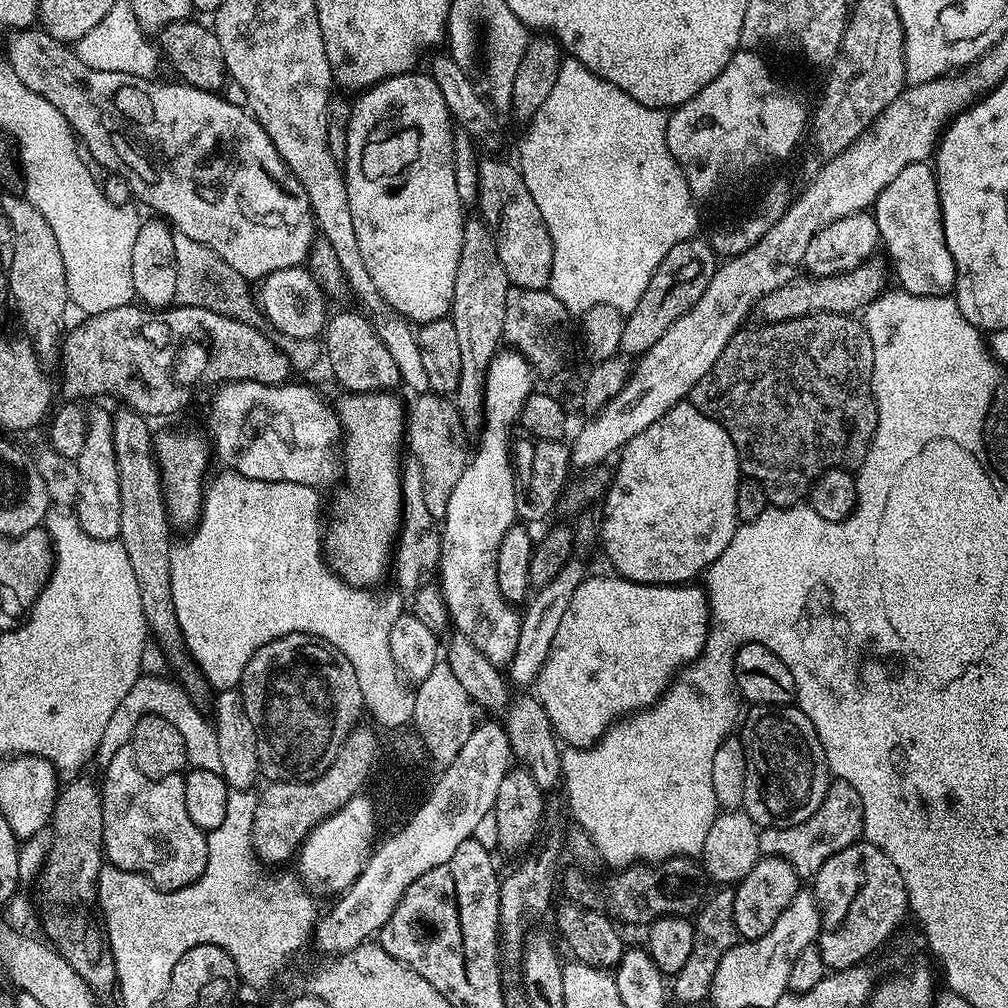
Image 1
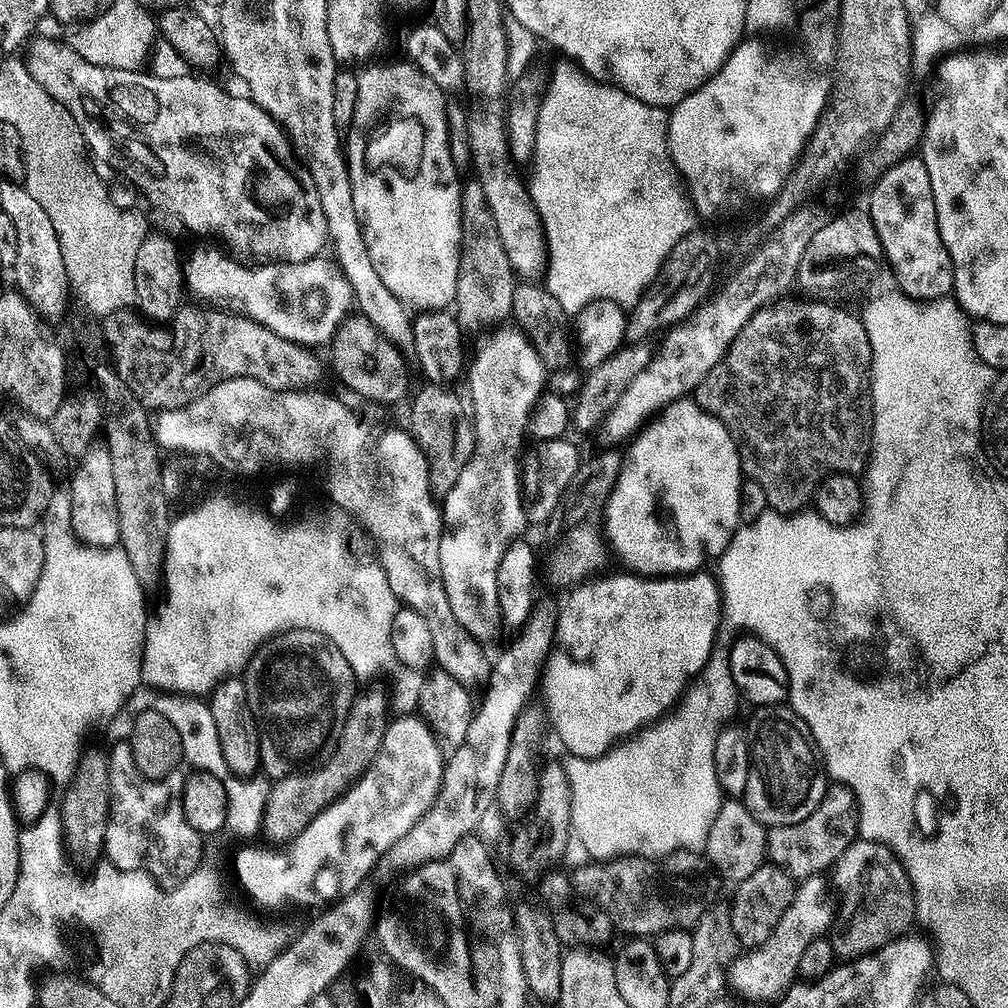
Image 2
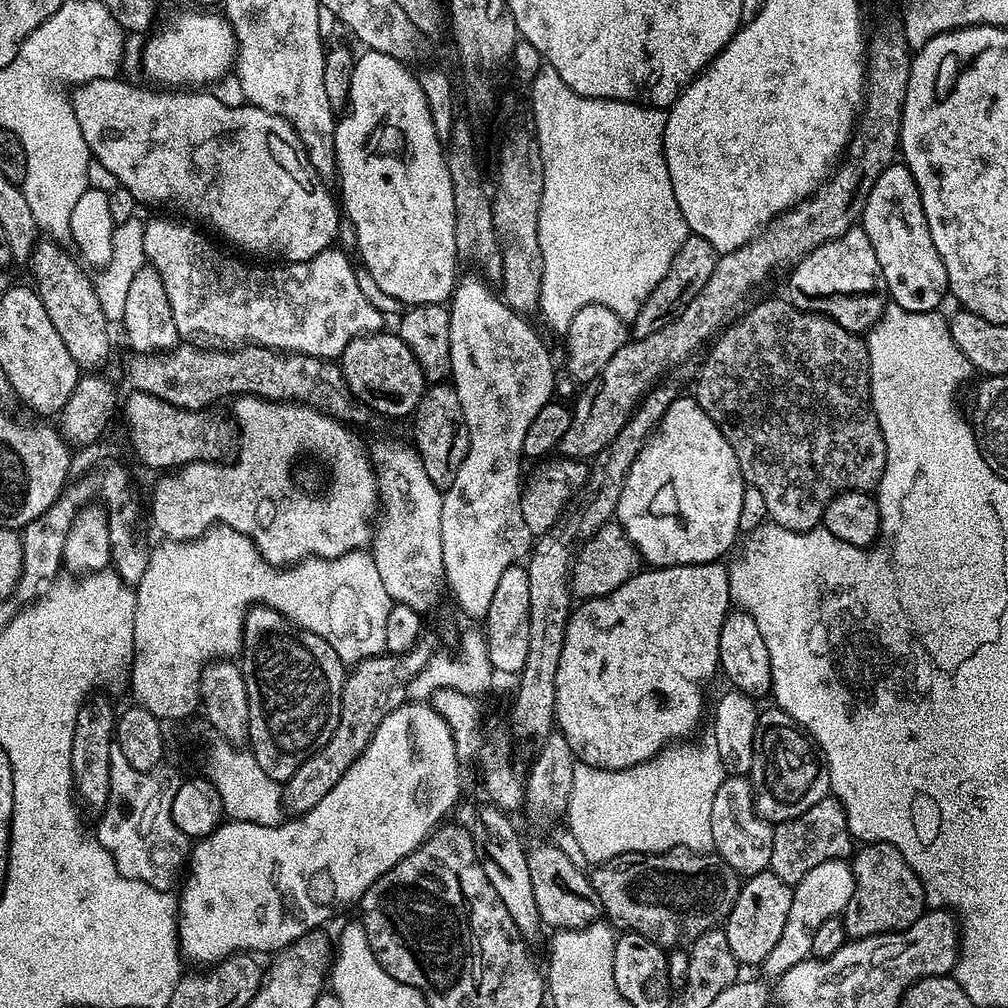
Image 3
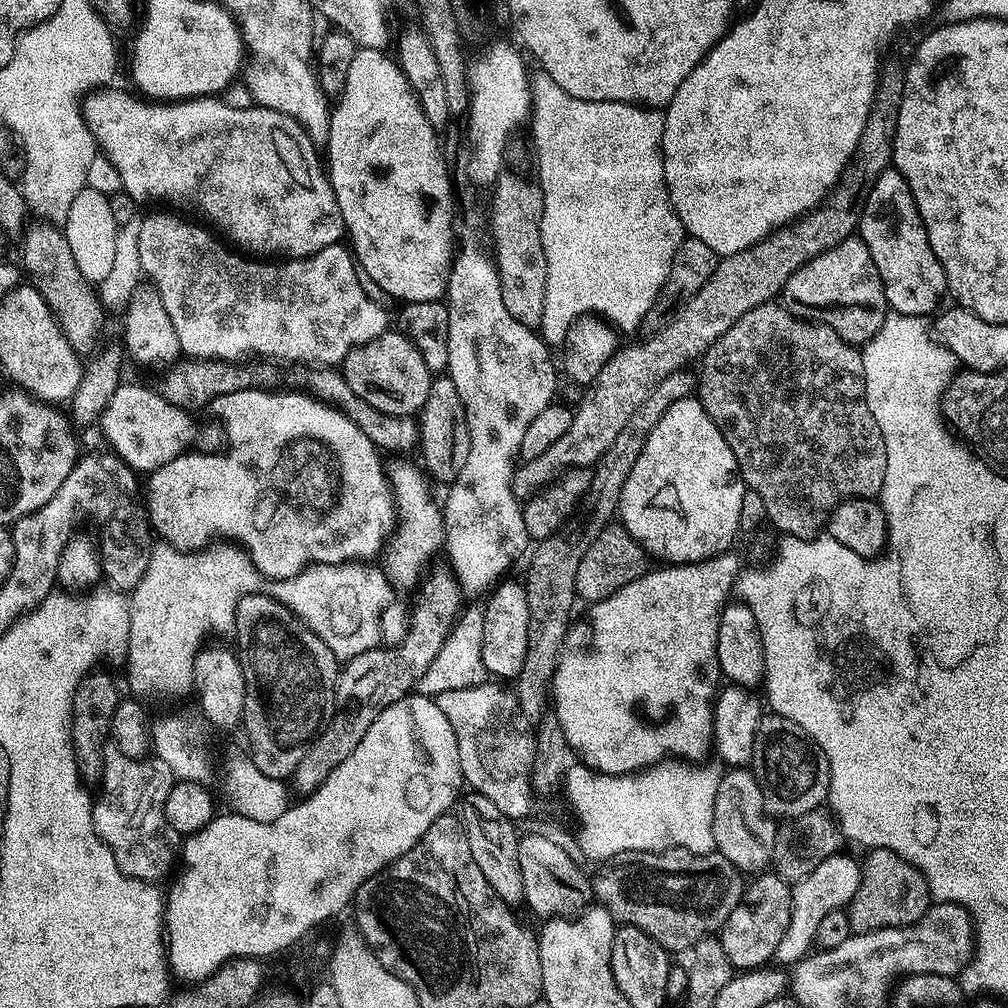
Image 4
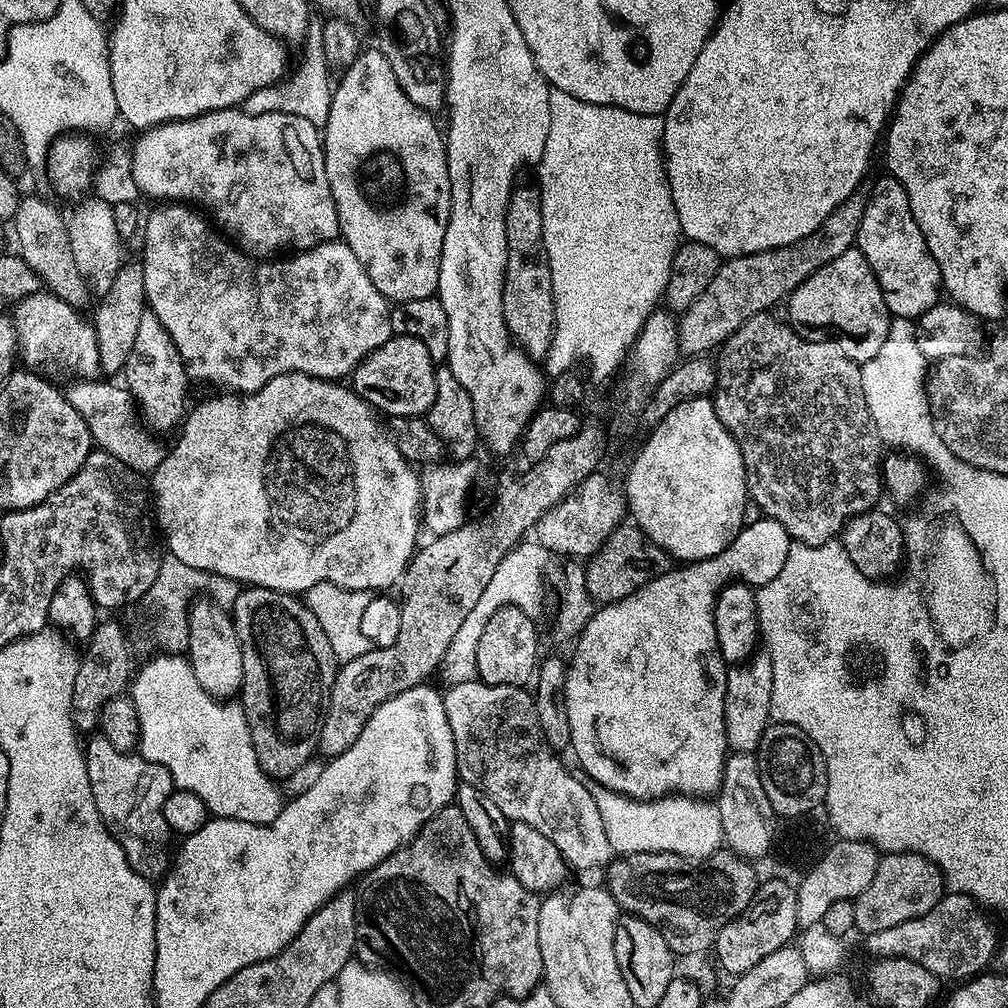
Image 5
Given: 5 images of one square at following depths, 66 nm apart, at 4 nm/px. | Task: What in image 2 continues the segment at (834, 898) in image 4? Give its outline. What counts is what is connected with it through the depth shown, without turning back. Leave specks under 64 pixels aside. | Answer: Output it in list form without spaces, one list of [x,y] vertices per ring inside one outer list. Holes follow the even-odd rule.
[[[819,874],[796,884],[796,896],[790,906],[786,906],[786,914],[782,914],[782,922],[778,922],[774,934],[766,938],[761,948],[745,951],[731,964],[731,987],[736,987],[742,995],[752,1000],[771,1001],[797,979],[799,963],[806,946],[816,937],[823,937],[834,924],[834,896],[828,893],[828,884],[824,879]]]

